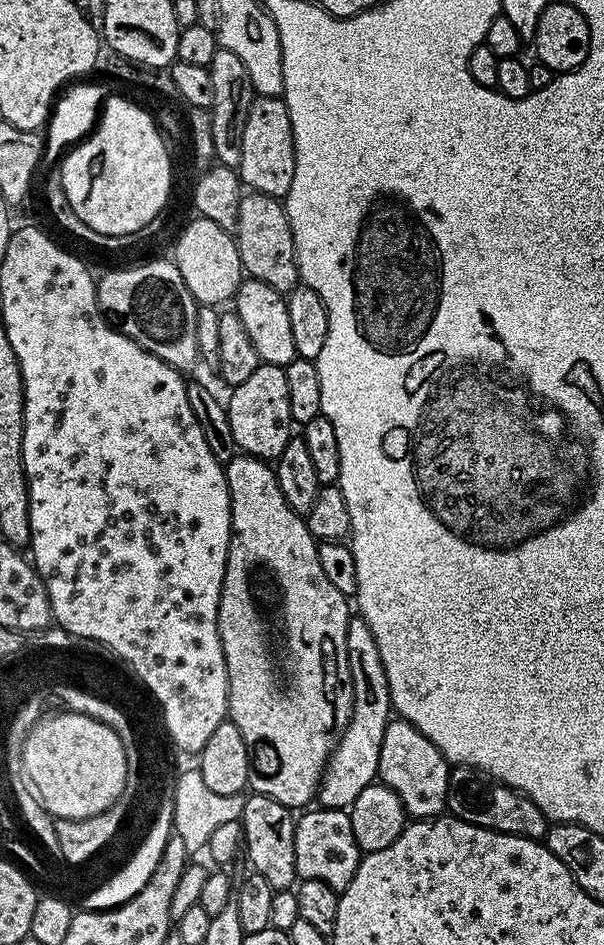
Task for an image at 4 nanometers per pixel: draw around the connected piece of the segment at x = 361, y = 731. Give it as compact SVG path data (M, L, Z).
M359 614L353 615L348 621L346 654L354 690L352 713L348 719L348 725L339 733L336 748L328 757L328 763L324 765L322 780L325 784L324 789L318 792L318 800L320 796L319 803L325 808L347 809L354 802L354 798L358 798L358 794L362 794L362 790L366 790L366 786L377 779L376 767L378 766L378 754L382 750L382 734L386 734L386 726L394 716L390 698L390 682L386 678L386 666L382 666L382 654L378 654L378 642L374 638L370 626Z

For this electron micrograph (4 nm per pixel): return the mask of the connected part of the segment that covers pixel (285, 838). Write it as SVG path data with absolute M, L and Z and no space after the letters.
M251 793L246 799L240 821L244 830L244 852L246 856L248 854L253 871L270 882L273 892L289 891L298 880L294 866L293 834L296 820L293 811L272 796Z

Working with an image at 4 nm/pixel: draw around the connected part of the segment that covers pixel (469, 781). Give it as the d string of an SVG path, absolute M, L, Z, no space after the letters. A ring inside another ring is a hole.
M456 766L448 774L448 806L447 811L462 822L470 822L470 826L478 826L486 830L495 830L502 834L514 834L522 838L543 841L547 837L550 821L544 811L522 792L496 781L493 776L479 772L476 768Z

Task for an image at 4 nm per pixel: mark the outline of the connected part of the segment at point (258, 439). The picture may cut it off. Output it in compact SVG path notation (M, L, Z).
M261 363L246 382L235 385L232 392L226 397L226 409L229 418L230 430L233 431L233 440L241 453L257 456L259 460L275 462L294 436L294 425L290 414L290 389L286 386L286 374L283 368L273 364Z

